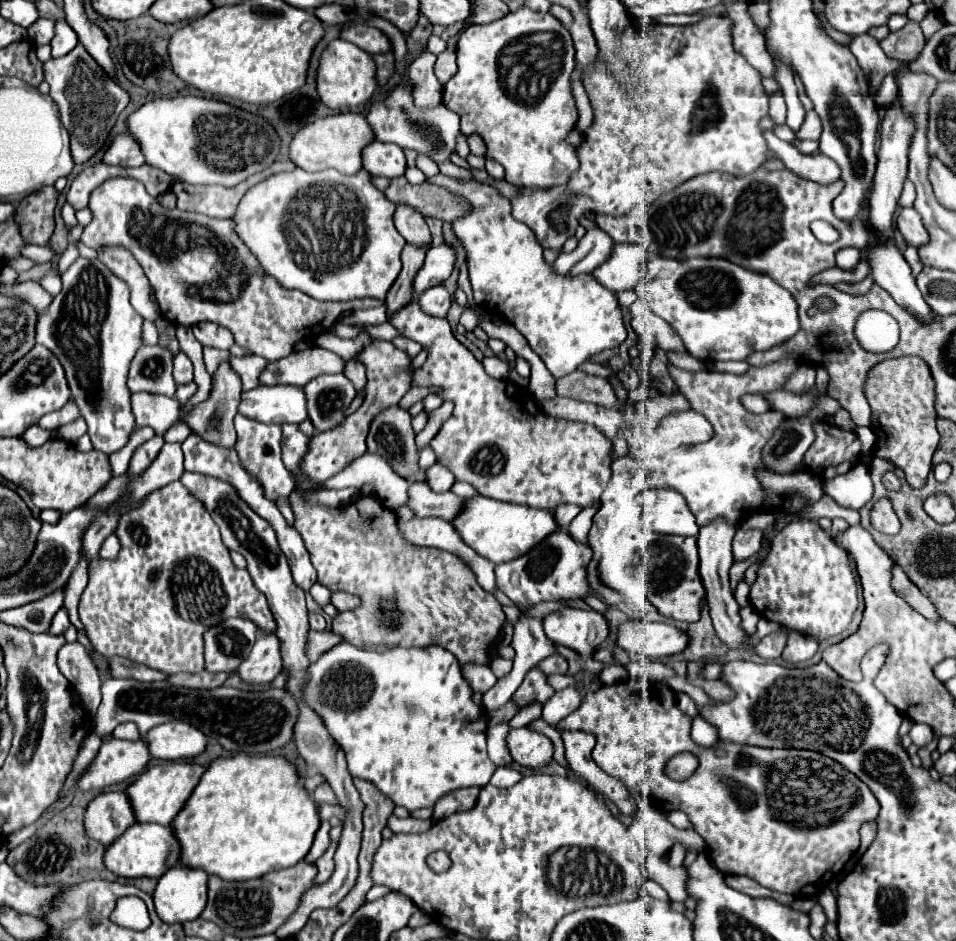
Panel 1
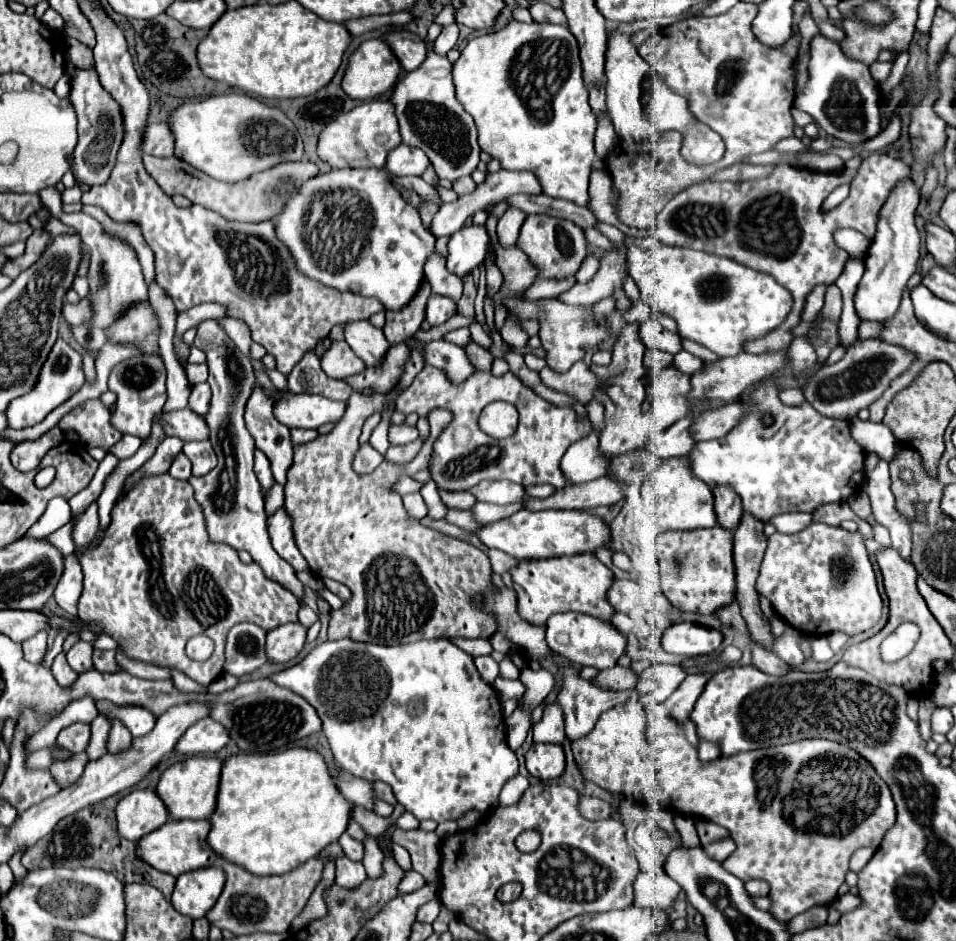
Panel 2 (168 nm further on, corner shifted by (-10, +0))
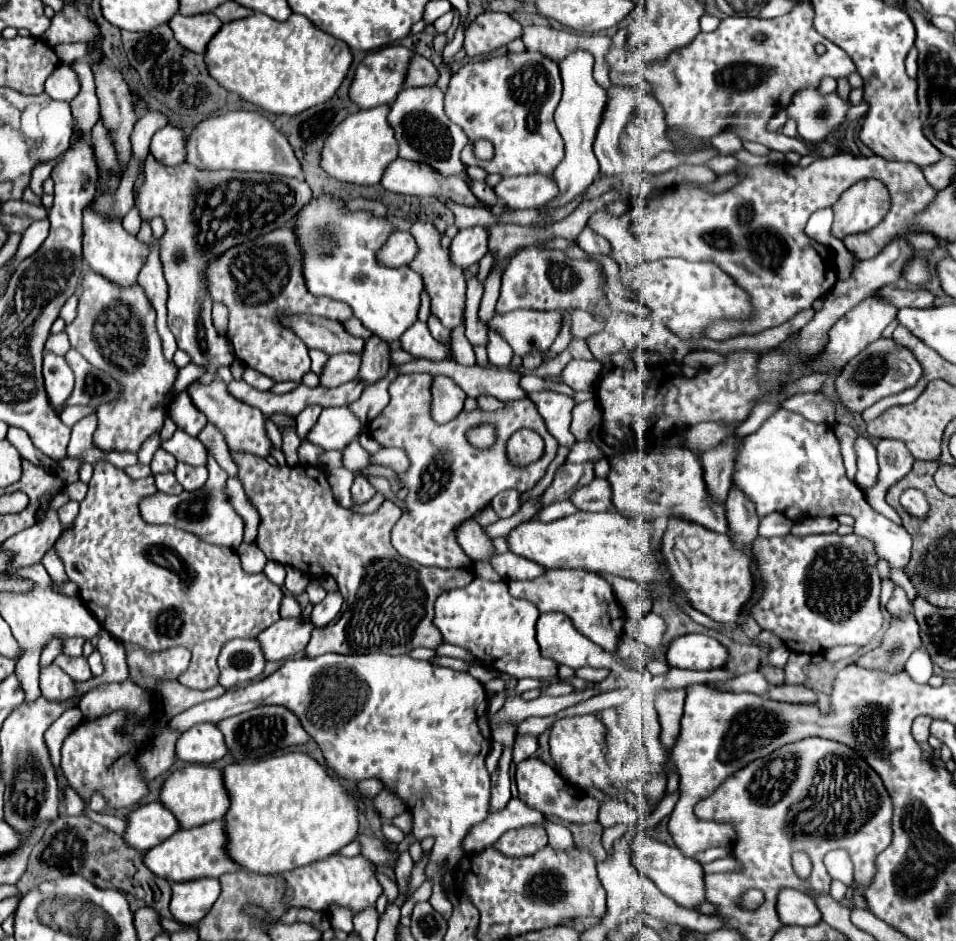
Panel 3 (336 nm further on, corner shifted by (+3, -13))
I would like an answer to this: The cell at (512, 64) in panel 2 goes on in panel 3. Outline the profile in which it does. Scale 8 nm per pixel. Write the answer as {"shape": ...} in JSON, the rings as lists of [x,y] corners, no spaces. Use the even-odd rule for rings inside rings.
{"shape":[[[522,51],[522,53],[504,53],[498,57],[490,57],[478,63],[468,63],[452,73],[452,79],[446,89],[446,115],[450,121],[460,125],[468,137],[474,139],[488,139],[494,143],[494,159],[480,161],[474,157],[472,149],[464,149],[462,161],[464,165],[482,167],[486,173],[498,173],[502,177],[510,175],[554,175],[556,165],[564,159],[564,141],[554,123],[554,111],[562,97],[562,79],[558,63],[544,53],[538,51]]]}

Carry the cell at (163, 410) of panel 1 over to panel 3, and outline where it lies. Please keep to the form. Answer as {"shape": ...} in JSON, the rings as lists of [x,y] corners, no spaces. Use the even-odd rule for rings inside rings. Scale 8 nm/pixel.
{"shape":[[[180,429],[174,431],[174,435],[162,443],[162,447],[172,453],[178,461],[184,461],[188,465],[206,465],[208,451],[204,443],[198,437],[192,437]]]}

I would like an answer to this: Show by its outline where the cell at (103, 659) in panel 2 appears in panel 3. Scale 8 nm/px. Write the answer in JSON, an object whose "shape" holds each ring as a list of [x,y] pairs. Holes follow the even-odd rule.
{"shape":[[[60,655],[60,657],[56,657],[56,665],[60,665],[74,681],[88,681],[92,677],[92,673],[88,669],[88,661],[84,657]]]}

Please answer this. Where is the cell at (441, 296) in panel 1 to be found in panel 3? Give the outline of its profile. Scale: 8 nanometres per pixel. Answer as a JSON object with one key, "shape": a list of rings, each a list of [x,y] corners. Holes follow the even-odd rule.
{"shape":[[[416,321],[412,327],[408,327],[400,337],[400,341],[402,341],[402,349],[418,357],[432,361],[442,361],[446,357],[446,349],[432,337],[428,325],[422,321]]]}

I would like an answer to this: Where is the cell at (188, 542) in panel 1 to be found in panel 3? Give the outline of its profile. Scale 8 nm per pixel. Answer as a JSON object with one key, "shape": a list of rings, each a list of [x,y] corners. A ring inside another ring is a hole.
{"shape":[[[108,461],[94,463],[90,489],[80,503],[74,527],[58,539],[56,549],[68,579],[78,585],[82,603],[114,639],[120,643],[134,643],[146,653],[160,653],[176,645],[188,647],[192,651],[192,663],[178,681],[190,689],[204,691],[218,683],[216,657],[222,645],[236,637],[256,639],[268,625],[276,623],[280,619],[278,609],[284,593],[270,583],[264,573],[244,573],[236,551],[206,545],[192,537],[192,533],[184,533],[174,525],[146,523],[140,513],[140,503],[156,493],[154,475],[134,481]]]}

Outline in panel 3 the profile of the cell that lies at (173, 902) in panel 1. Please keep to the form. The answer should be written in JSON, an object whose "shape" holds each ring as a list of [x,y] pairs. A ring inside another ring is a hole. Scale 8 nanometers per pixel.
{"shape":[[[210,877],[188,883],[172,883],[170,887],[172,887],[170,913],[176,921],[184,925],[196,925],[220,895],[218,879]]]}

